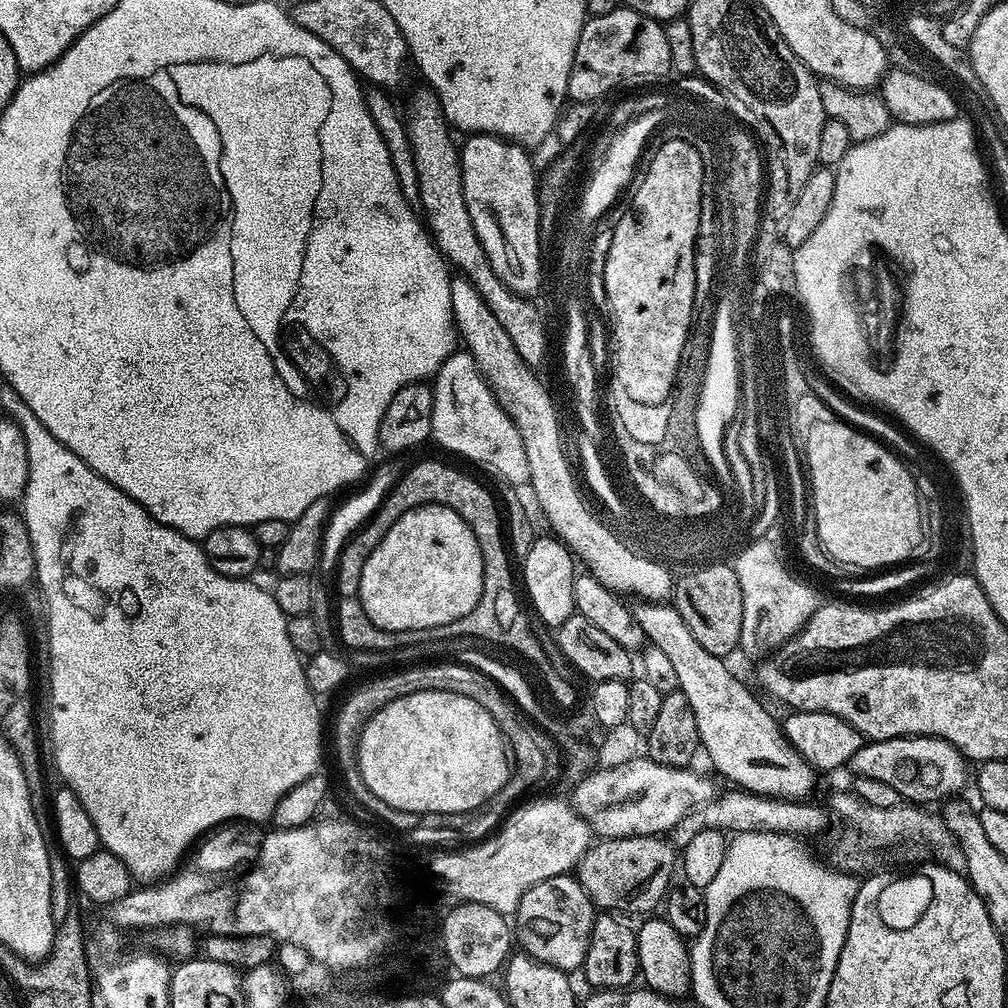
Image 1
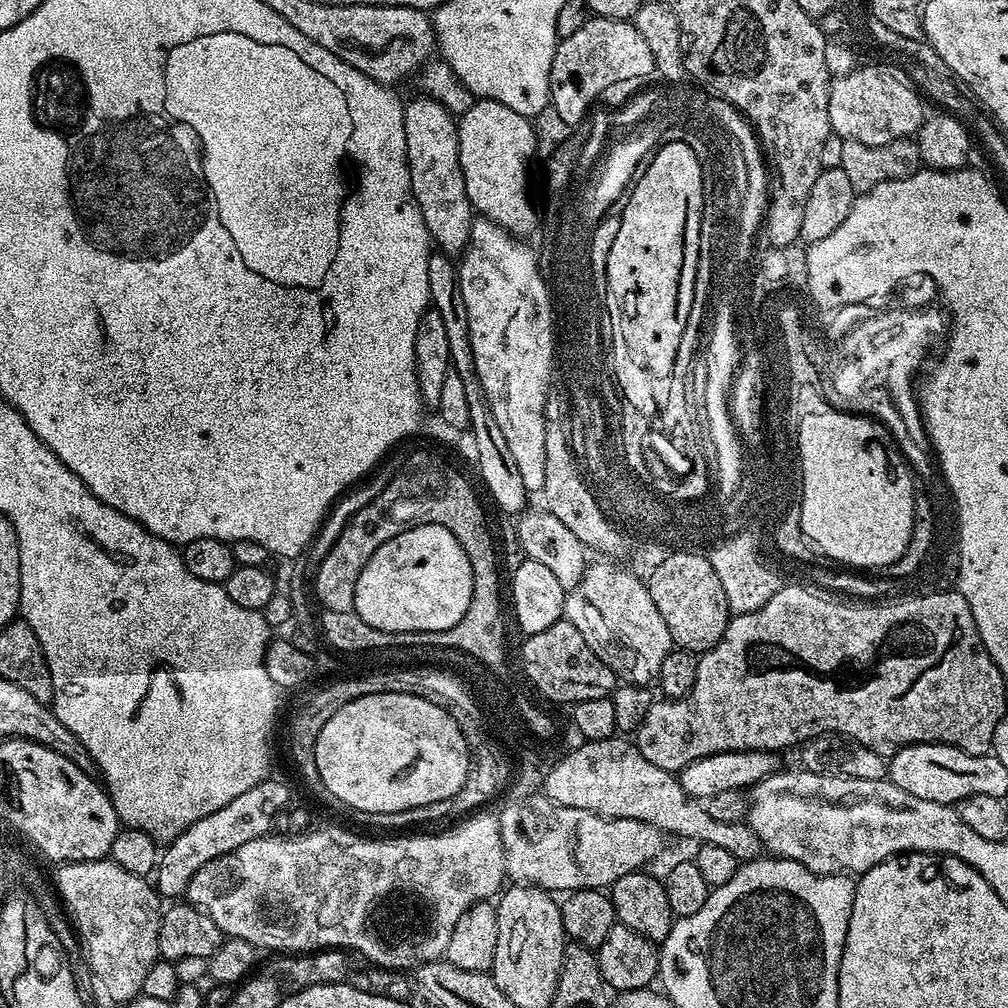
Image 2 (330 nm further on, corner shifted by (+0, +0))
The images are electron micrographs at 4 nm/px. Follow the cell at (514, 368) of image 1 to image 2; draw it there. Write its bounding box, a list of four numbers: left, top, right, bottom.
[404,94,474,254]

